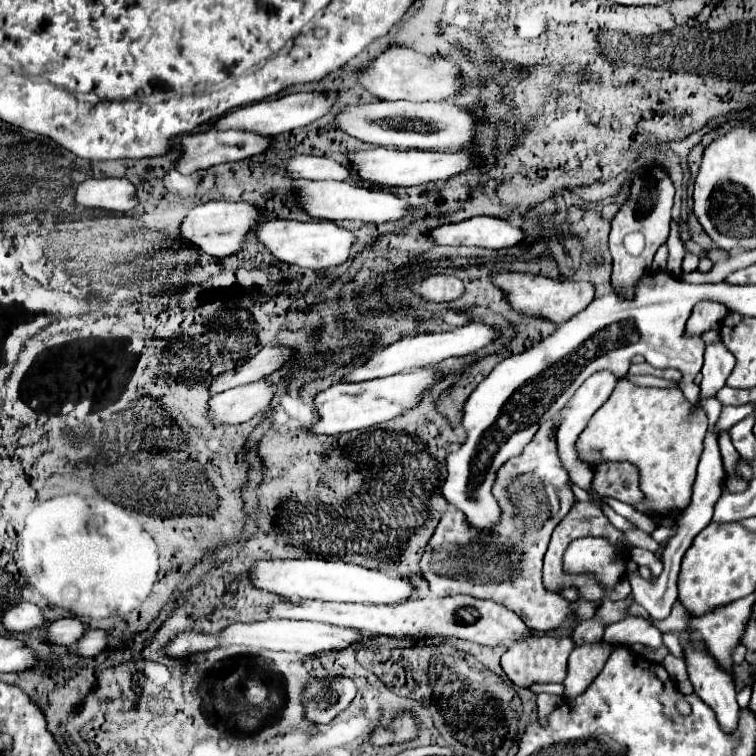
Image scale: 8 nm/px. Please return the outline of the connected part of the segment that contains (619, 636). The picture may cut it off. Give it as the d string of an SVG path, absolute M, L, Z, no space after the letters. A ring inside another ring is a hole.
M626 618L622 622L608 624L604 630L604 642L618 646L632 646L632 644L644 644L650 648L660 648L664 646L662 642L662 632L652 626L650 620L646 618Z

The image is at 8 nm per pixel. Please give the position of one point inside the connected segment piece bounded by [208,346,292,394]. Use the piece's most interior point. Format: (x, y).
(266, 361)

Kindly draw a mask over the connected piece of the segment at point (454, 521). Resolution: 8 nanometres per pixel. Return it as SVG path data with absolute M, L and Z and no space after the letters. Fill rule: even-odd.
M552 422L542 424L532 442L522 450L522 454L508 460L500 468L494 494L502 506L502 522L492 530L492 536L490 532L484 534L476 532L474 528L468 528L462 518L464 514L450 508L440 518L420 558L420 570L432 594L468 594L482 600L500 602L504 608L518 614L534 632L554 630L570 614L576 614L582 620L594 616L594 606L586 600L580 600L578 604L566 604L562 598L546 590L542 584L542 558L546 554L550 534L576 502L568 486L568 472L562 468L558 460L556 442L548 438L550 428ZM524 542L528 542L528 546L524 546ZM524 558L528 558L528 566L524 566Z

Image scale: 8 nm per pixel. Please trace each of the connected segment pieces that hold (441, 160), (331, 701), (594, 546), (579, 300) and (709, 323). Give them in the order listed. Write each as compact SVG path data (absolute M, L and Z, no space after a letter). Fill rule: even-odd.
M368 148L368 150L354 150L346 152L350 170L364 182L380 184L380 186L416 186L416 184L426 184L426 182L436 182L436 180L446 180L462 170L468 170L476 166L472 162L472 156L468 152L422 152L422 150L388 150L388 148Z
M344 676L312 678L304 686L302 706L306 720L314 724L332 722L356 696L356 684Z
M602 538L576 539L568 546L563 556L564 571L594 572L606 590L612 590L626 574L628 555L617 555L610 542Z
M492 270L490 280L496 288L506 294L510 308L522 316L536 316L548 322L560 324L572 318L576 312L584 310L594 300L594 284L590 282L574 282L568 278L546 278L538 274L526 272L510 272L510 270Z
M698 302L686 324L686 332L690 336L700 336L704 330L718 330L726 312L726 306L720 302Z

